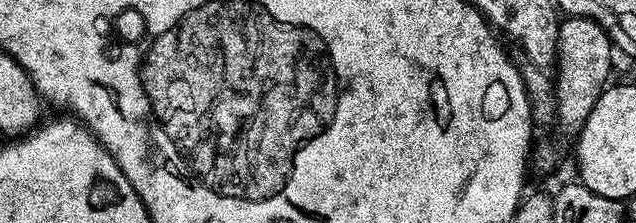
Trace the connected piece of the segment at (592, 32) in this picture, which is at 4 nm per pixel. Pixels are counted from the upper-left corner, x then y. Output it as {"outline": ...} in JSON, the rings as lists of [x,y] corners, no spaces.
{"outline":[[[566,17],[559,24],[556,58],[558,74],[555,72],[552,80],[558,112],[556,126],[564,136],[574,139],[581,133],[588,115],[592,115],[592,107],[596,107],[596,99],[600,99],[602,92],[608,88],[614,57],[616,50],[600,23],[587,17]]]}

